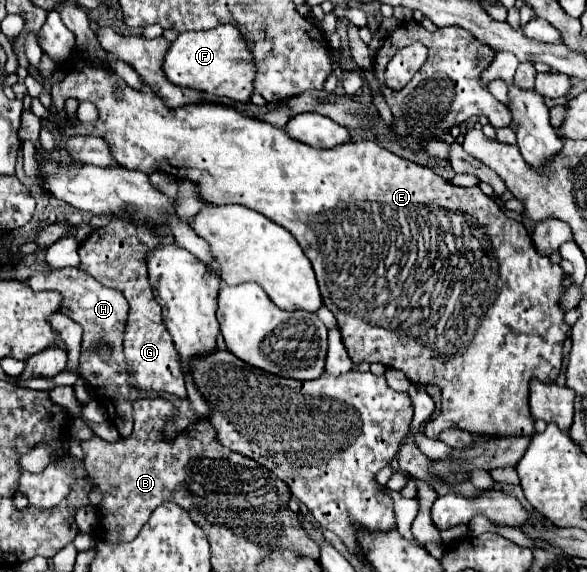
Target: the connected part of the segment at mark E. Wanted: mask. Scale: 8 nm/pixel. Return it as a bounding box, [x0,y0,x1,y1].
[52,51,570,439]

